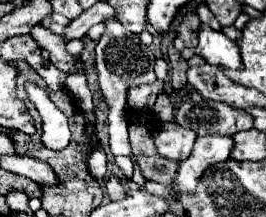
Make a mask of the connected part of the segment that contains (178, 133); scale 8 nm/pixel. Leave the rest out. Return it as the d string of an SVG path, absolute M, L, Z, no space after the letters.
M161 124L157 132L157 150L161 156L183 162L197 140L197 132L191 128L183 128L179 124Z

